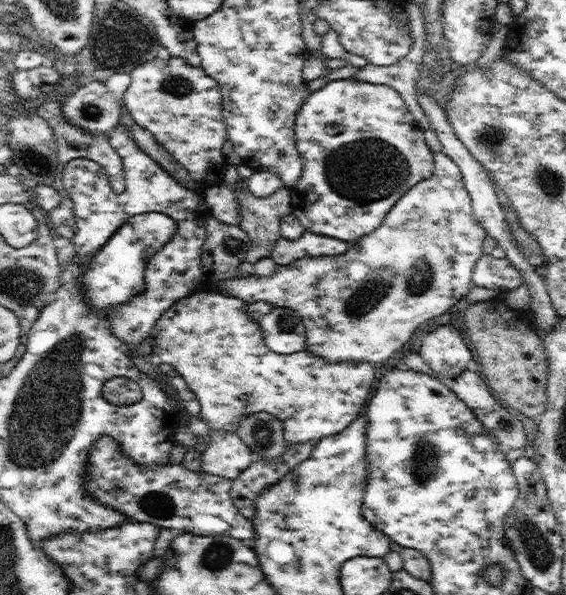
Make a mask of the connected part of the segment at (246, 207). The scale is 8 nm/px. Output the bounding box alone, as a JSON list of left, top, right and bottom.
[236,182,291,261]

